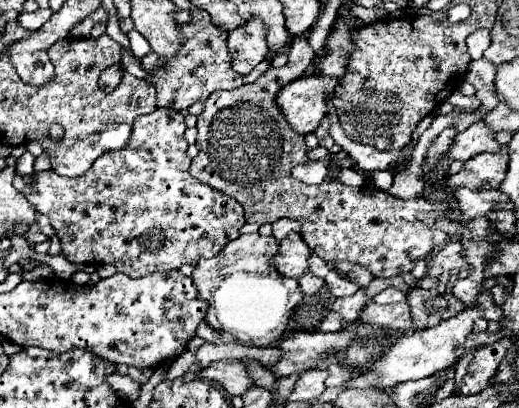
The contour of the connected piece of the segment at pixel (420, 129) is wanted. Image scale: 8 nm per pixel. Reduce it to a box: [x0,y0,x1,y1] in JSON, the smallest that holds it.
[328,101,434,173]

